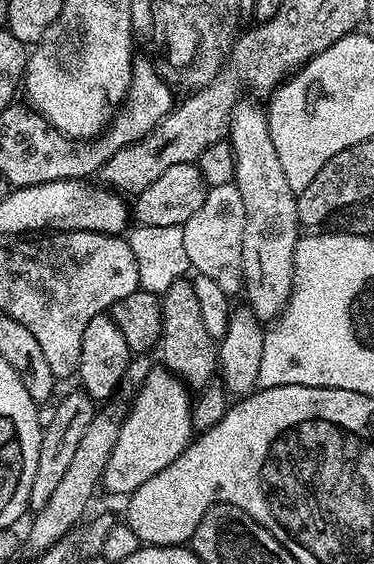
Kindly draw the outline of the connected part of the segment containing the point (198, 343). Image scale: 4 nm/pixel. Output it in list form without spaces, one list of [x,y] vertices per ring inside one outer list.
[[[184,277],[173,281],[169,289],[161,295],[163,305],[163,333],[158,346],[163,347],[162,366],[178,375],[192,388],[203,389],[217,375],[217,341],[205,325],[203,311],[193,293],[193,282]]]

